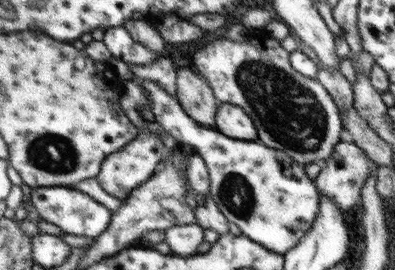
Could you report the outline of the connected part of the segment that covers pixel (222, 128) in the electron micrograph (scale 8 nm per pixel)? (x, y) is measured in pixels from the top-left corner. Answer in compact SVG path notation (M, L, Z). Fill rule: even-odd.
M230 103L219 104L219 110L215 112L213 127L227 137L257 141L257 132L254 130L250 117L242 108Z

